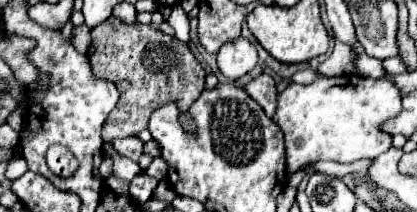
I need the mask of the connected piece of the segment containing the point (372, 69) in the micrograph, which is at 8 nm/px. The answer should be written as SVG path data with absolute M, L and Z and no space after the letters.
M356 44L356 46L352 46L352 48L354 48L354 52L358 52L358 60L356 60L358 74L370 76L370 78L382 78L382 76L384 76L384 66L382 66L384 60L370 58L360 44Z

